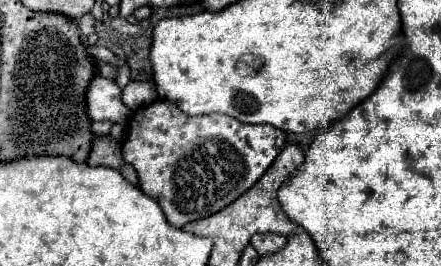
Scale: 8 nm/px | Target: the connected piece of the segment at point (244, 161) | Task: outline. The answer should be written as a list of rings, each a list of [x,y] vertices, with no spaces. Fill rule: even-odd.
[[[157,99],[151,105],[137,109],[129,119],[129,131],[123,141],[123,159],[135,167],[141,191],[157,199],[167,221],[173,227],[183,227],[189,221],[221,211],[247,189],[251,189],[253,183],[273,163],[283,145],[285,133],[271,125],[247,125],[221,113],[189,117],[183,115],[171,101]]]

